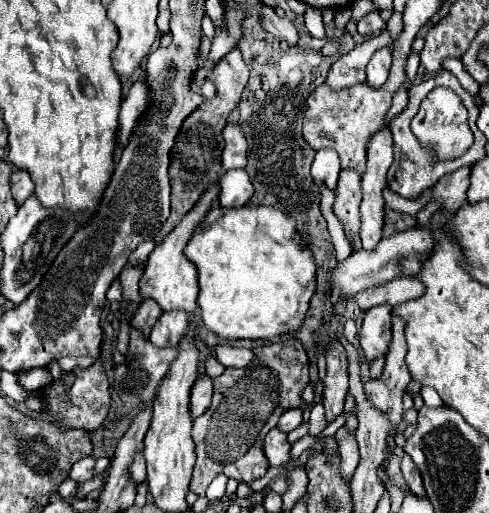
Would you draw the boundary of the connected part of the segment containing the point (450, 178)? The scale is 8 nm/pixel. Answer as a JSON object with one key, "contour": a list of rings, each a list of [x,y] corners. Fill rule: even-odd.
{"contour":[[[472,166],[458,168],[456,172],[450,172],[438,180],[438,184],[434,186],[434,192],[432,192],[432,200],[416,216],[420,226],[430,224],[432,214],[440,206],[444,206],[444,210],[448,210],[448,212],[456,212],[466,202],[464,196],[466,196],[466,188],[470,186],[470,168]]]}

